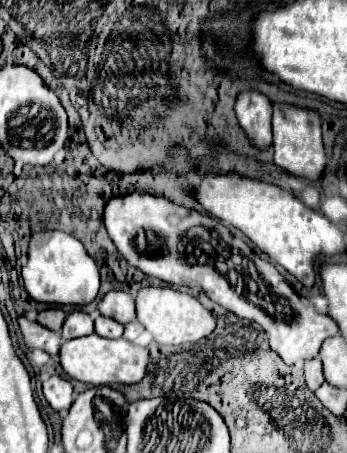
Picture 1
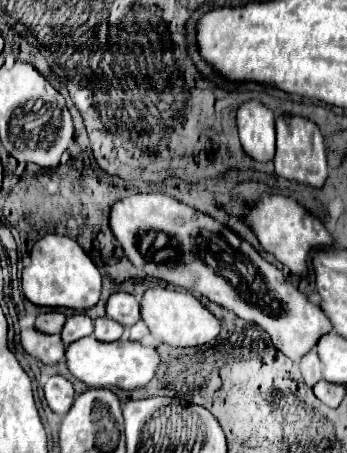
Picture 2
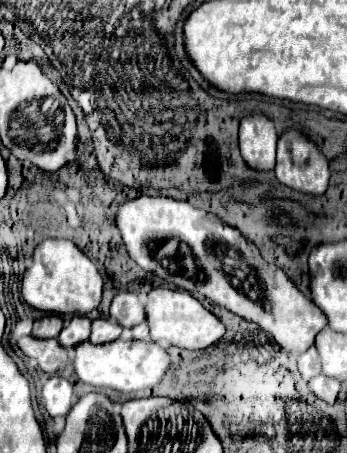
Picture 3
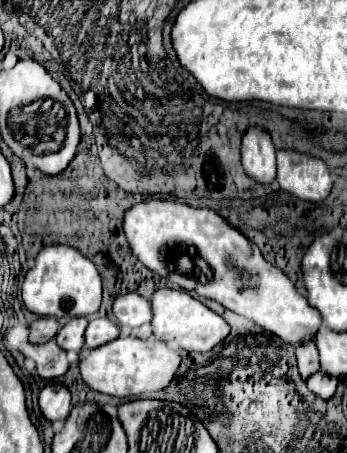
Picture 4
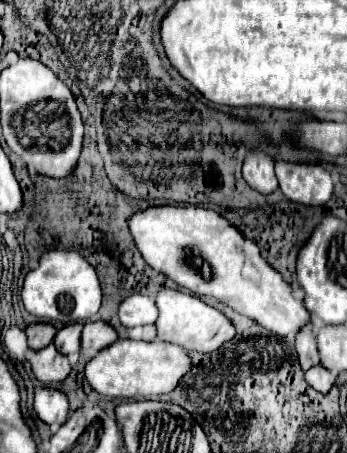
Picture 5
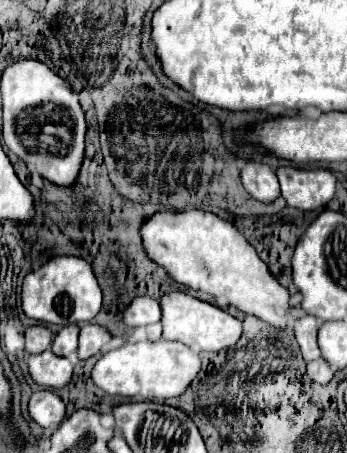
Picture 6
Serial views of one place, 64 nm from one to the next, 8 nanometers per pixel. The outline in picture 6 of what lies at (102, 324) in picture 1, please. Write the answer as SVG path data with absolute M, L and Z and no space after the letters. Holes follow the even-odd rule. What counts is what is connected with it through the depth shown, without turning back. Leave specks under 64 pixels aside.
M84 324L80 328L80 346L78 346L78 358L90 358L94 354L100 354L110 348L114 336L100 324Z

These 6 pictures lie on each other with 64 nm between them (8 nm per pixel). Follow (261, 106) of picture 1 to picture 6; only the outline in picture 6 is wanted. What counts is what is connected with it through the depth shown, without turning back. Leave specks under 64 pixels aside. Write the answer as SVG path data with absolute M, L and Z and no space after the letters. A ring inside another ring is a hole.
M246 164L242 168L242 184L260 202L272 202L280 196L278 178L268 164Z

